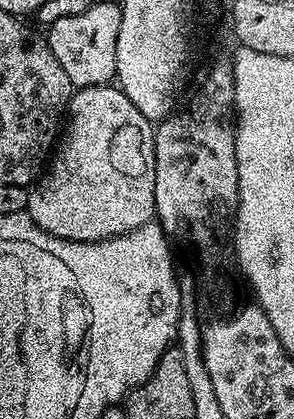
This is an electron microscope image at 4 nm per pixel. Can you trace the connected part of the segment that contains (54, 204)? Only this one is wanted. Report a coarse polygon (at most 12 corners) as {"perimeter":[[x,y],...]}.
{"perimeter":[[73,90],[28,216],[96,243],[156,214],[153,120]]}

